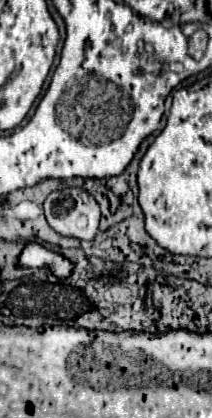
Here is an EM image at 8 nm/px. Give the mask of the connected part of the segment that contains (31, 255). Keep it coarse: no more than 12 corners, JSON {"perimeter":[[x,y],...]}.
{"perimeter":[[26,243],[18,255],[20,267],[50,267],[68,277],[68,259],[40,243]]}

